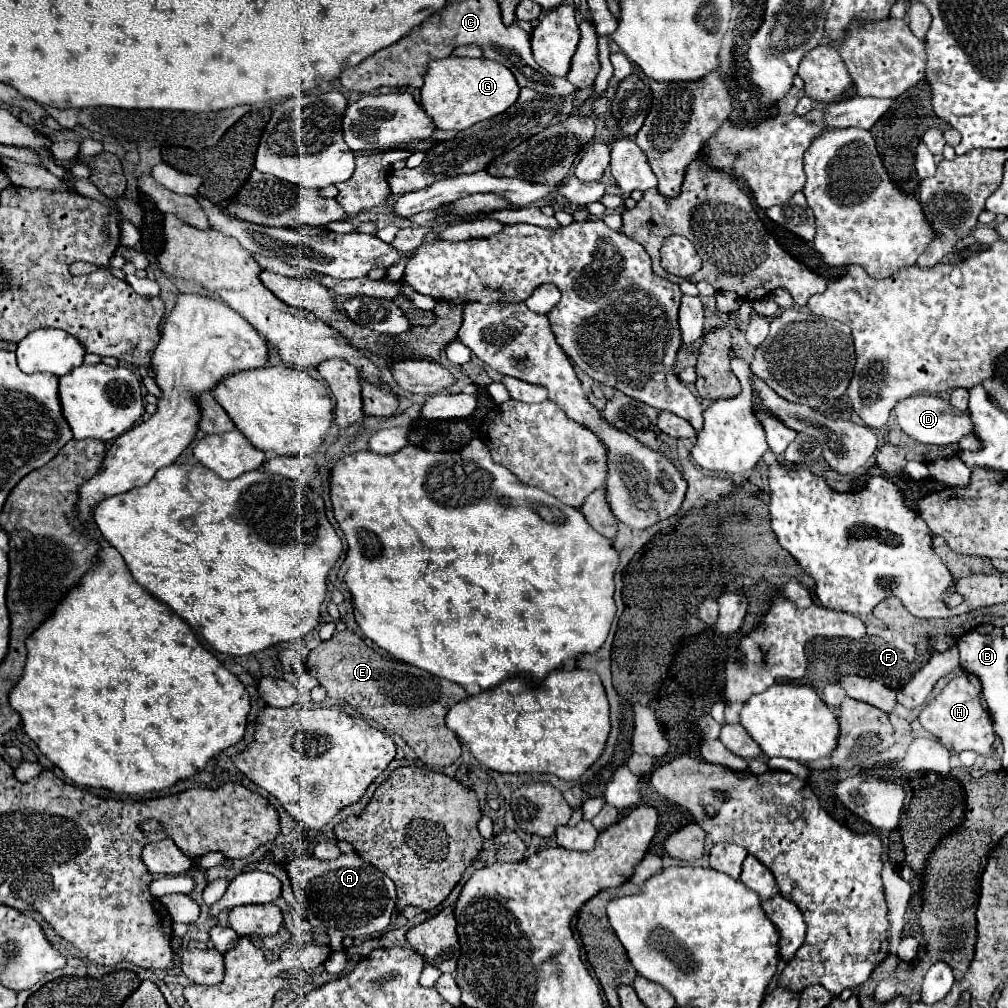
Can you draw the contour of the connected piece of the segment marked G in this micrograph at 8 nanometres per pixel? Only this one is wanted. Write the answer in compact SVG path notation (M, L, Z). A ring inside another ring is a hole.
M443 58L429 64L421 88L421 104L439 130L467 130L477 122L489 120L517 102L519 86L503 64L485 58Z

